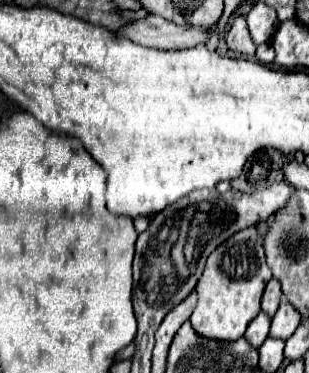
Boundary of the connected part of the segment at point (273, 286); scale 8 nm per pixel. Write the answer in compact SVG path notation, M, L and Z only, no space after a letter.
M271 278L267 282L267 288L265 288L265 294L261 300L261 310L273 318L277 308L279 308L279 302L281 302L281 284L279 284L279 280Z

